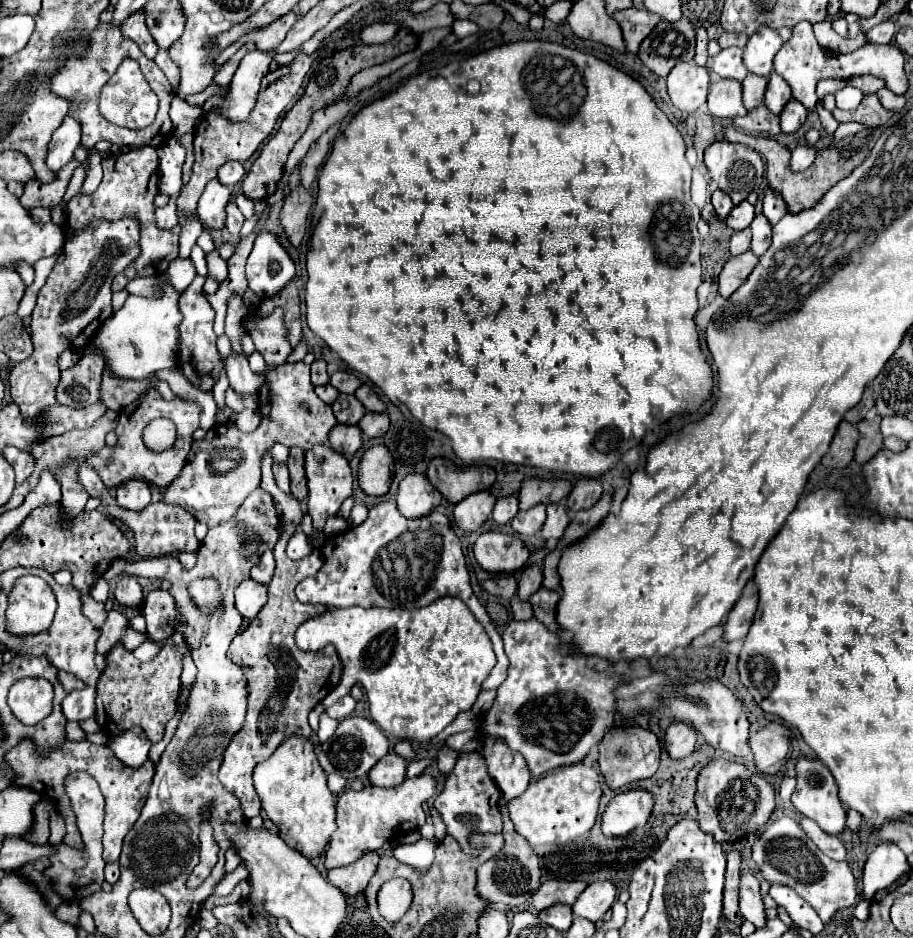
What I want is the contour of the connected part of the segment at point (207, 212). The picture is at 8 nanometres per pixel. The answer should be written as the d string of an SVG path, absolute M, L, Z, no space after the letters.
M213 179L205 187L203 195L199 197L197 215L207 229L223 229L225 227L225 205L229 203L229 197L231 197L231 189L221 185L217 179Z

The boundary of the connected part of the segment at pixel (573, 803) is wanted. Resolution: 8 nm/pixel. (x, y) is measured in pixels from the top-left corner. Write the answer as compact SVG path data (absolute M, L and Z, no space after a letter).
M583 763L569 765L563 769L557 769L553 775L545 775L539 781L529 783L527 791L509 801L509 817L531 847L537 845L569 845L577 837L591 831L591 827L597 821L599 811L599 799L601 799L601 781L599 773L593 767L587 767Z

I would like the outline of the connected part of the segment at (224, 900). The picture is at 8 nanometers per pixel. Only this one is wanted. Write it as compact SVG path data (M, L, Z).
M241 881L235 889L233 889L233 893L229 893L227 897L219 897L219 899L209 899L209 905L213 907L213 905L227 905L227 903L239 903L239 901L243 901L245 897L249 895L249 883L247 881Z

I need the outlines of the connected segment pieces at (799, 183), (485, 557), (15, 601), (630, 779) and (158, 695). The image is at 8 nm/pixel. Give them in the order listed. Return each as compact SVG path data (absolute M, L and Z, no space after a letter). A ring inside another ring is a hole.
M729 127L725 129L725 137L733 143L743 143L743 145L749 145L753 147L757 153L761 153L765 157L765 163L767 163L767 181L769 181L769 187L777 193L781 193L783 201L787 203L787 209L789 213L801 213L805 209L811 209L815 207L821 197L833 187L837 185L841 179L845 179L847 175L851 175L851 171L861 165L865 161L865 153L861 149L853 149L853 155L851 157L843 157L843 151L849 151L851 147L847 149L841 149L841 147L835 147L835 145L829 145L825 149L821 149L817 153L817 159L815 163L803 171L803 173L795 173L789 169L789 149L773 139L765 139L765 137L753 137L753 135L745 135L745 133L739 133L739 131L729 131Z
M487 531L479 535L473 553L487 573L513 573L521 569L529 557L529 551L519 537L501 531Z
M31 575L17 579L13 583L13 589L9 591L5 617L7 631L15 637L47 631L53 623L53 615L57 609L51 587L41 577L33 577L33 581L29 577ZM23 589L27 589L27 593Z
M639 725L613 727L611 731L605 733L603 741L599 743L599 769L607 785L613 789L651 777L659 767L659 757L661 757L661 745L657 735Z
M119 641L105 655L105 671L97 681L97 713L95 719L107 735L119 735L121 731L137 725L145 731L151 743L159 743L165 733L167 721L177 711L179 677L183 671L183 655L189 651L187 643L163 645L161 653L149 661L139 663L129 649Z

